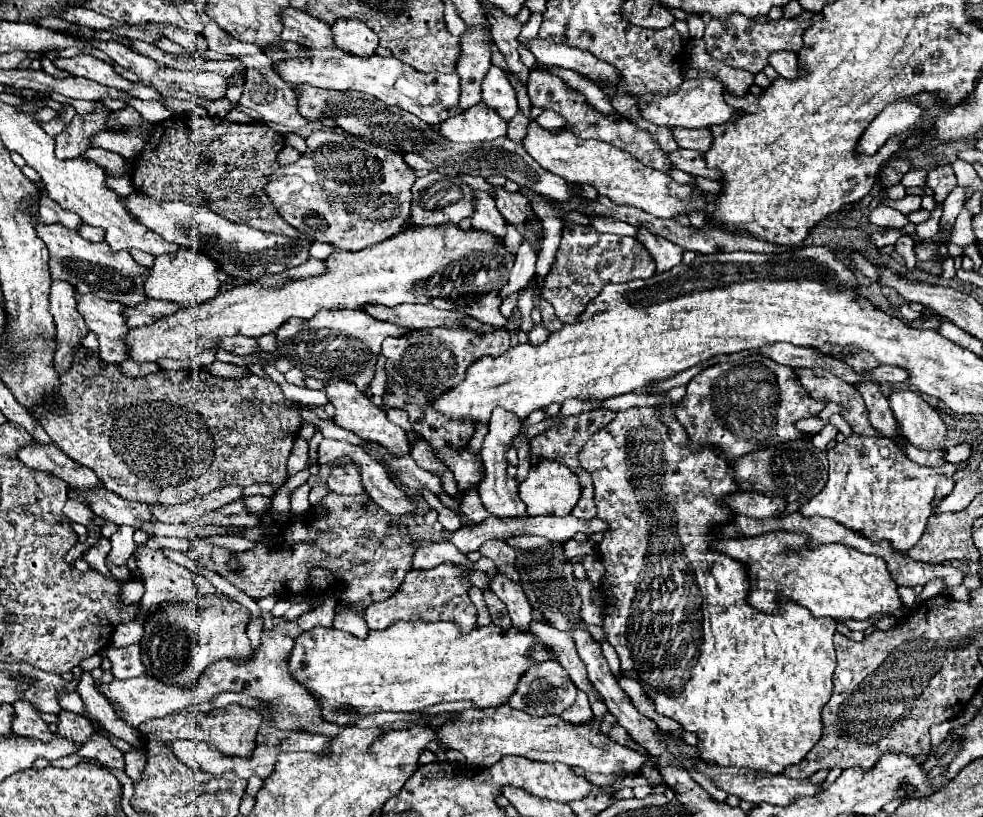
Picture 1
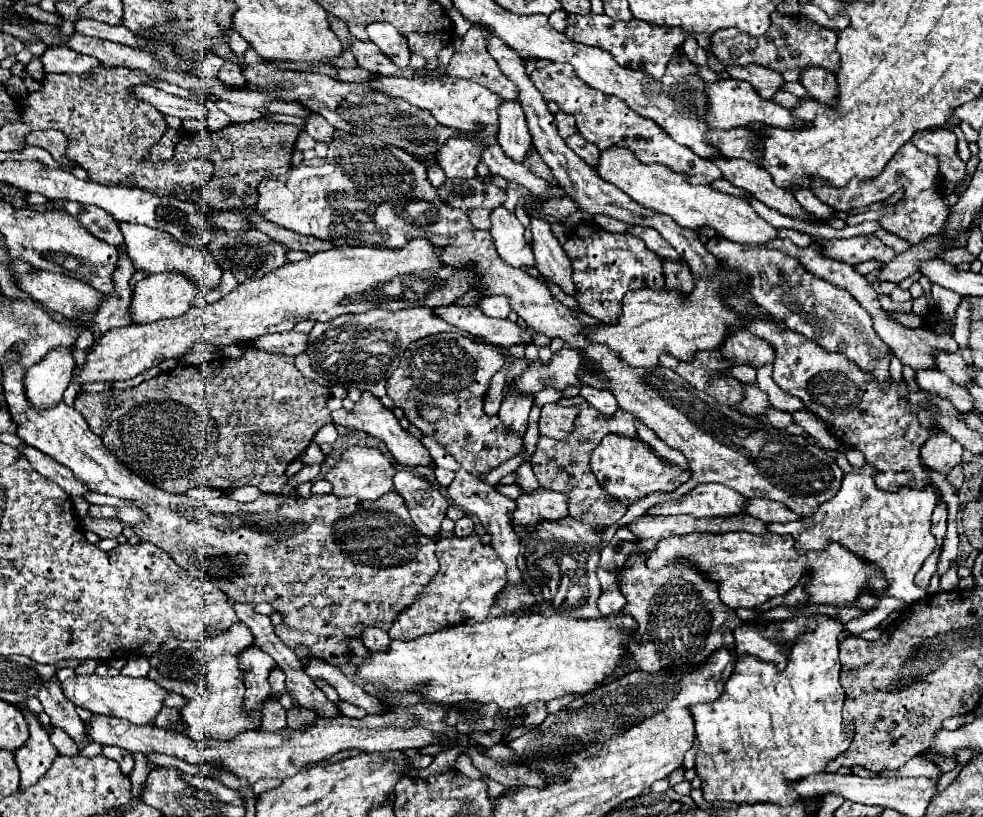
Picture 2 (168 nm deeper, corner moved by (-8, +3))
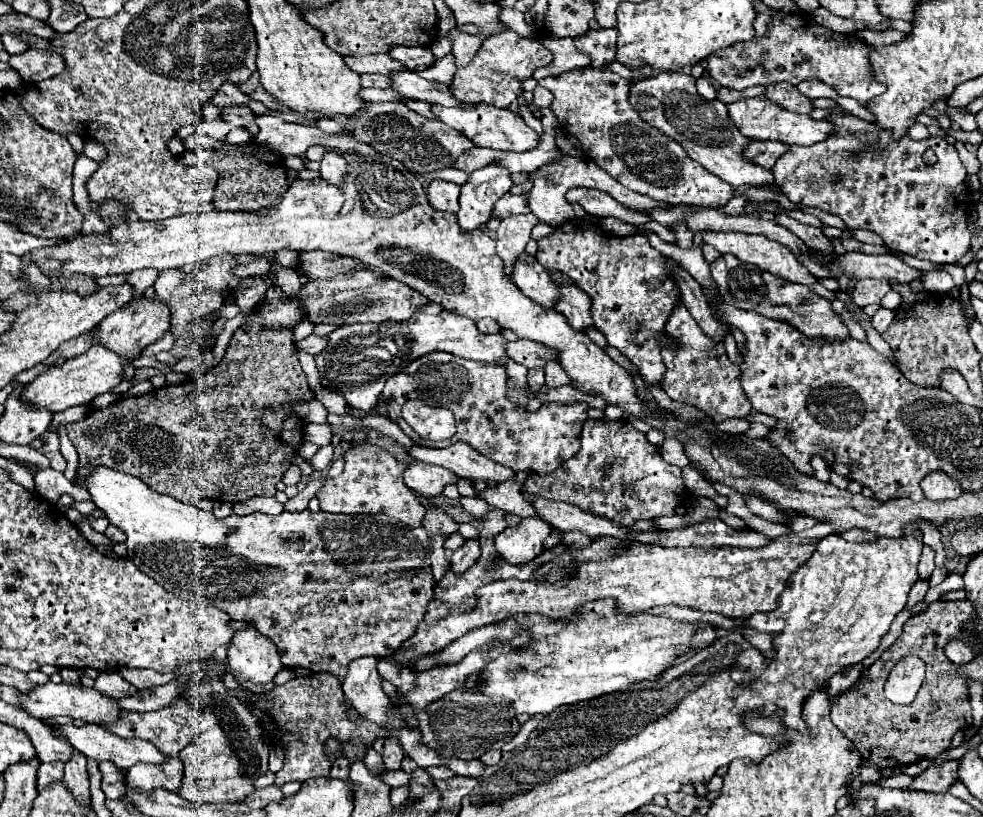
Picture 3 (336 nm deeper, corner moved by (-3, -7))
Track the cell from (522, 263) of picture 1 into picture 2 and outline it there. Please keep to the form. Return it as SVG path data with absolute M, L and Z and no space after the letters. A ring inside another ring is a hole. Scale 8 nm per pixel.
M486 297L484 301L480 301L480 309L488 315L488 317L496 317L496 319L506 319L510 309L510 301L506 301L506 297Z

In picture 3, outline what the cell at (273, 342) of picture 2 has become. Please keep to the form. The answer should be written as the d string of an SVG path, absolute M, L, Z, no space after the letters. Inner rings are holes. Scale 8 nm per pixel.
M309 335L307 339L303 339L301 343L295 343L299 349L305 349L309 355L319 355L329 343L327 335Z

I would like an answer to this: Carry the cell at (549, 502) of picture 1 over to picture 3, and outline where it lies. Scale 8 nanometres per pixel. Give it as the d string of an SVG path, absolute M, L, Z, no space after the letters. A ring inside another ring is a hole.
M527 517L521 521L521 525L513 529L507 527L495 537L495 557L511 565L529 563L543 553L543 541L551 533L551 525L541 517Z

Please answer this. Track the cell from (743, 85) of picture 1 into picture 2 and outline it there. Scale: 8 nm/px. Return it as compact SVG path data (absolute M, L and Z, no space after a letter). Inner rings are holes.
M748 65L748 67L744 67L744 71L740 67L726 67L726 71L730 77L736 77L736 79L740 79L744 75L744 81L754 85L756 93L764 99L770 99L784 83L780 73L760 67L760 65Z

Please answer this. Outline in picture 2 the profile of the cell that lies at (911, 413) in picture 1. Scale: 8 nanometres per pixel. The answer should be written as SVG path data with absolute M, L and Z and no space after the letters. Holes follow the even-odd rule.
M938 429L930 433L926 445L922 445L920 457L930 469L948 473L954 465L962 461L962 451L962 445L952 435L948 435L944 429Z

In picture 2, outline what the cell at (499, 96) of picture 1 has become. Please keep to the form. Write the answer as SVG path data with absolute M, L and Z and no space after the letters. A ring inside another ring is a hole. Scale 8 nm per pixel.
M502 101L498 107L498 145L514 161L522 161L532 145L526 115L518 101Z

